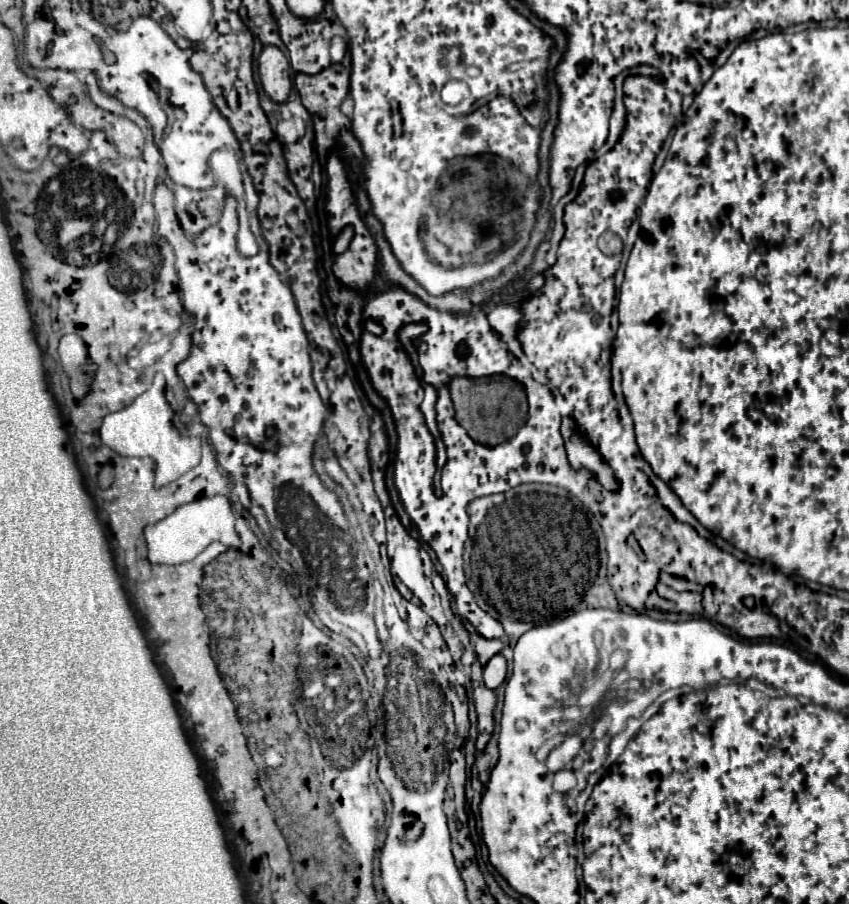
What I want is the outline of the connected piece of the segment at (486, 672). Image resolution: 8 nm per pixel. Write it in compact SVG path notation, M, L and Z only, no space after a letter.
M495 655L491 657L491 661L485 665L483 669L483 681L489 689L497 689L507 675L507 661L503 655Z

